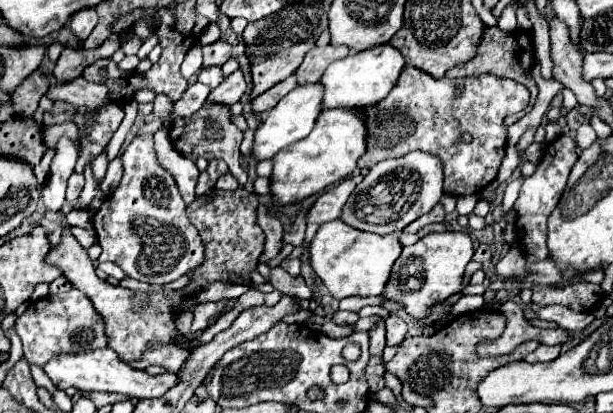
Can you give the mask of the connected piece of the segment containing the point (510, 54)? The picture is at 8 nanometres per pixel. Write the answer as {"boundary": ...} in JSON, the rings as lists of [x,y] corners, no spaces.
{"boundary":[[[486,27],[484,31],[484,39],[478,47],[478,53],[472,61],[458,65],[454,69],[450,69],[446,75],[448,77],[472,77],[472,75],[496,75],[496,77],[504,77],[504,79],[512,79],[518,81],[522,85],[526,85],[530,92],[530,102],[528,109],[531,110],[536,101],[536,83],[530,75],[530,67],[534,63],[534,45],[532,45],[532,35],[528,31],[514,31],[514,33],[504,33],[498,27]]]}

